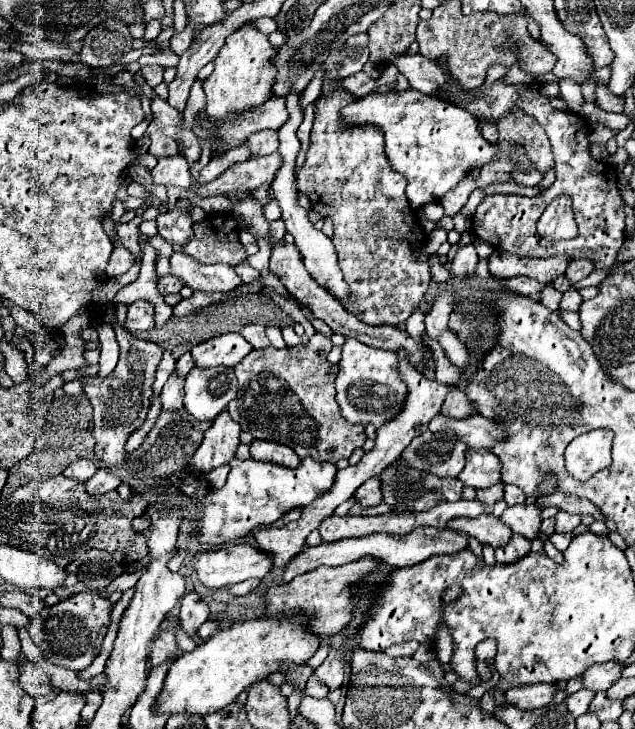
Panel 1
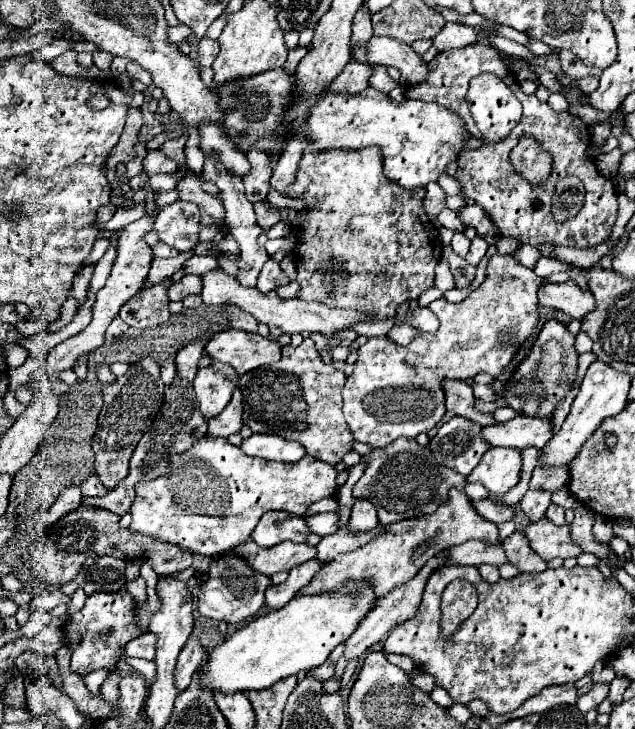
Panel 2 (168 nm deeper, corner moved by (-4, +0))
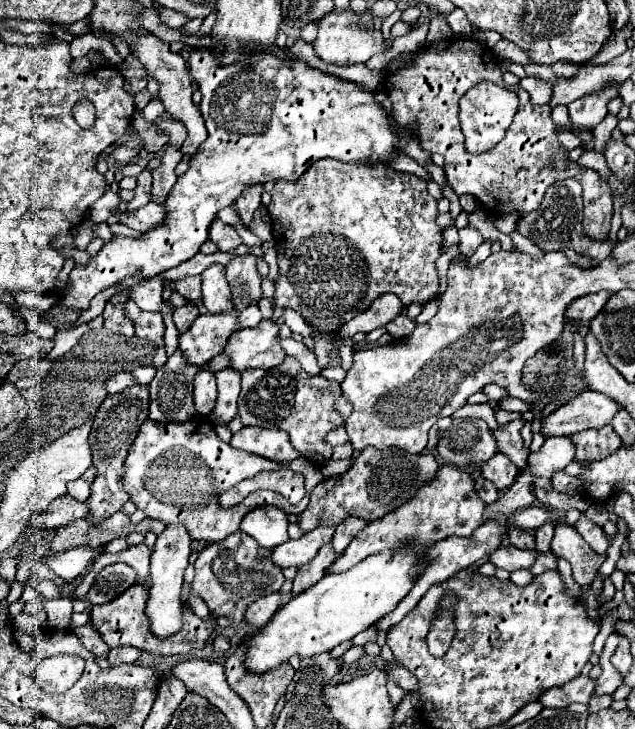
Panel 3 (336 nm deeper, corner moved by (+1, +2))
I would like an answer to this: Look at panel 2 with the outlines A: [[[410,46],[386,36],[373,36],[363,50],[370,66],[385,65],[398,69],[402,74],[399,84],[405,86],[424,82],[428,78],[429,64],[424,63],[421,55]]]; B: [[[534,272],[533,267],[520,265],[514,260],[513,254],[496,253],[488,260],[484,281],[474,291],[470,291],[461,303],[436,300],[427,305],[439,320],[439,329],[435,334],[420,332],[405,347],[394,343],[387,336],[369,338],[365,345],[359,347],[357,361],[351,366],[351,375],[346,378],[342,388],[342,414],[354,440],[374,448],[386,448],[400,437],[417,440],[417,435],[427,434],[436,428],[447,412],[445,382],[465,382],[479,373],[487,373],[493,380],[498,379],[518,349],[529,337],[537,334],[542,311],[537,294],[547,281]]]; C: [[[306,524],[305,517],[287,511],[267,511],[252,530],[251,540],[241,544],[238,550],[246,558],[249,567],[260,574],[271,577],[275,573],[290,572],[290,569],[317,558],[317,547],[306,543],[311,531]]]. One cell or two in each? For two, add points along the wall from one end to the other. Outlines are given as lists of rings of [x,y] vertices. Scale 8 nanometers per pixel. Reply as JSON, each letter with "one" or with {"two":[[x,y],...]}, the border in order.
{"A":"one","B":"one","C":{"two":[[250,540],[253,540],[262,547],[273,546],[288,539],[296,543],[305,542]]}}

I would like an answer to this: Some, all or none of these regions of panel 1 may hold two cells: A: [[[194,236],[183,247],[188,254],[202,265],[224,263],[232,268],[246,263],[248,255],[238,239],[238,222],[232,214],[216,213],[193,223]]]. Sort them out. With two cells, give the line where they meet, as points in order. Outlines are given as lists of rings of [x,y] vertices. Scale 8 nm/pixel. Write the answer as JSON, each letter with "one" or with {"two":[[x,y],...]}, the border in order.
{"A":"one"}

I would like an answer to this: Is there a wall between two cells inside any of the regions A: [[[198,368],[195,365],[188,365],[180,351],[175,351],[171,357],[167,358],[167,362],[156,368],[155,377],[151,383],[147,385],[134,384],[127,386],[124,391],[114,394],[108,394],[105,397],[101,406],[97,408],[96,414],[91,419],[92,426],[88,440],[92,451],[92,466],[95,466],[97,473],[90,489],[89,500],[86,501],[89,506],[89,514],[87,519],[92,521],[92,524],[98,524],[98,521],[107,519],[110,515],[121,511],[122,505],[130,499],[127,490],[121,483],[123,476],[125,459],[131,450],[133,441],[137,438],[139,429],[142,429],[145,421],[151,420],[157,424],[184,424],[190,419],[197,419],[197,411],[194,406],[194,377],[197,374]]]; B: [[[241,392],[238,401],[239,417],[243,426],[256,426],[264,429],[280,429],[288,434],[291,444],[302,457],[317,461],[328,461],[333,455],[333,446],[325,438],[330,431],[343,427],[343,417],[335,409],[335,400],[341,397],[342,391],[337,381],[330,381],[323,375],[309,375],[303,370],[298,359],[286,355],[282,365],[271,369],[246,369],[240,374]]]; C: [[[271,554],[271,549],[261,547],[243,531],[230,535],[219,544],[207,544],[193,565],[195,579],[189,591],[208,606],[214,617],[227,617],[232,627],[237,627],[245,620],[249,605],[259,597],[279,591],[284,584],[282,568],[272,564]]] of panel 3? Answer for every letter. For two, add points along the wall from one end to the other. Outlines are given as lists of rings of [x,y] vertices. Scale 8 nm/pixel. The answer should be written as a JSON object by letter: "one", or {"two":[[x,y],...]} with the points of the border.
{"A":{"two":[[148,385],[149,402],[148,419]]},"B":"one","C":"one"}

